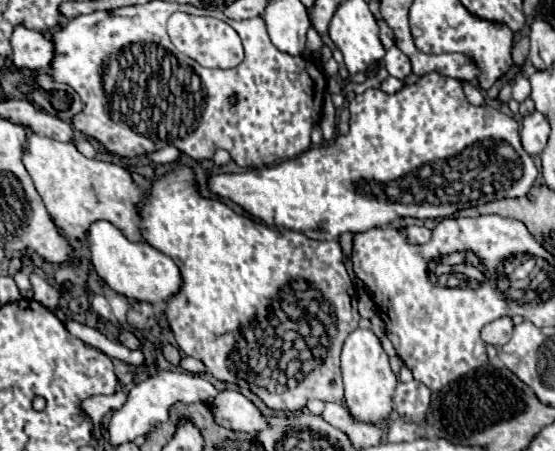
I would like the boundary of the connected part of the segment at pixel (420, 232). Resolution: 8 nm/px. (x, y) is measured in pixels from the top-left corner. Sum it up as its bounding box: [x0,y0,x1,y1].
[405,226,431,244]

